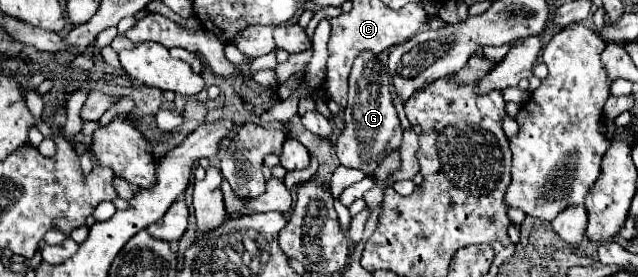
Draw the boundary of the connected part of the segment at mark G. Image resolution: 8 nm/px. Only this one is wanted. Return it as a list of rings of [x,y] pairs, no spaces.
[[[365,52],[353,62],[349,76],[349,102],[345,106],[343,120],[345,128],[335,144],[341,166],[357,168],[367,176],[373,176],[375,166],[379,166],[379,158],[387,154],[387,150],[397,150],[401,146],[403,132],[391,100],[391,78],[373,52]]]

